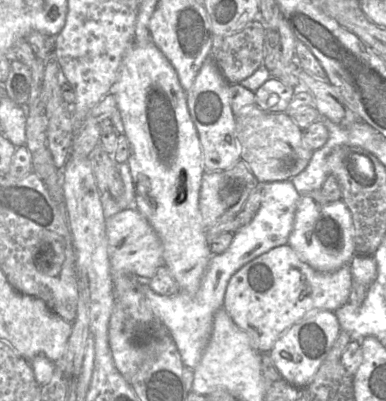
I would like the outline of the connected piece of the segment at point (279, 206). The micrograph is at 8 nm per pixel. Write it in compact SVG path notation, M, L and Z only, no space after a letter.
M291 180L268 182L260 185L260 187L262 201L259 210L248 225L238 228L233 234L232 242L224 253L212 255L200 287L194 294L180 292L172 297L161 296L149 287L150 279L138 278L139 288L149 301L155 318L173 338L182 363L193 370L199 364L209 341L214 315L218 309L223 307L230 278L241 267L258 256L275 247L287 244L292 231L300 195Z

